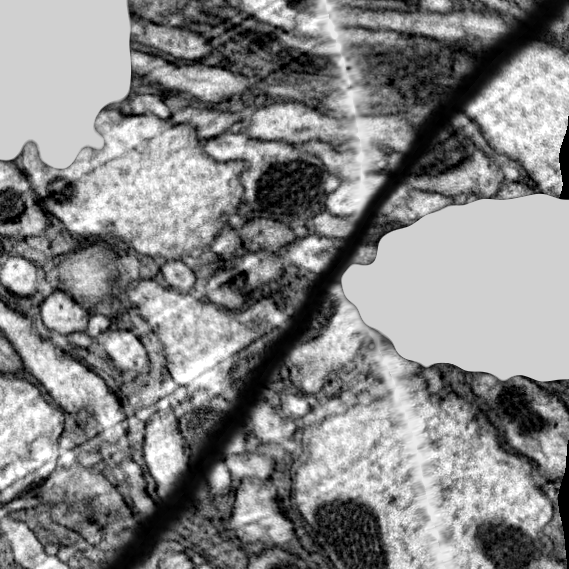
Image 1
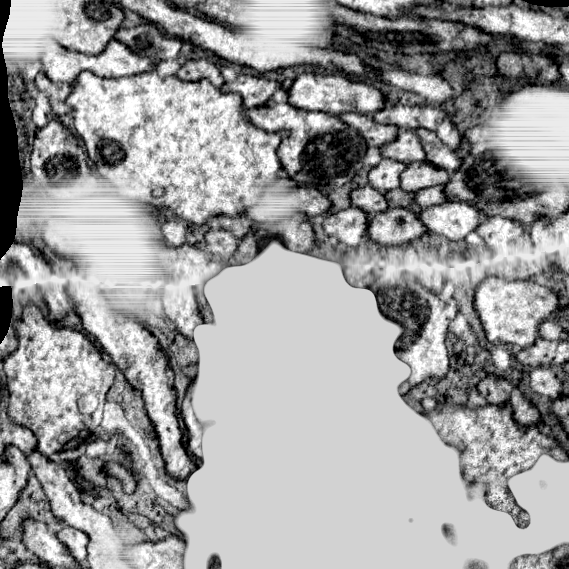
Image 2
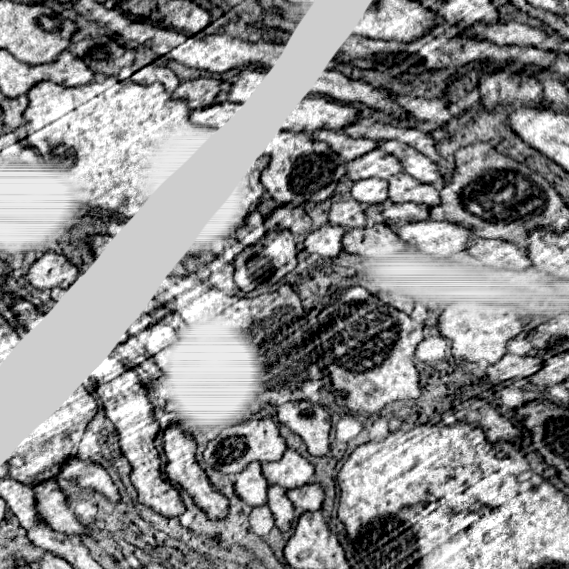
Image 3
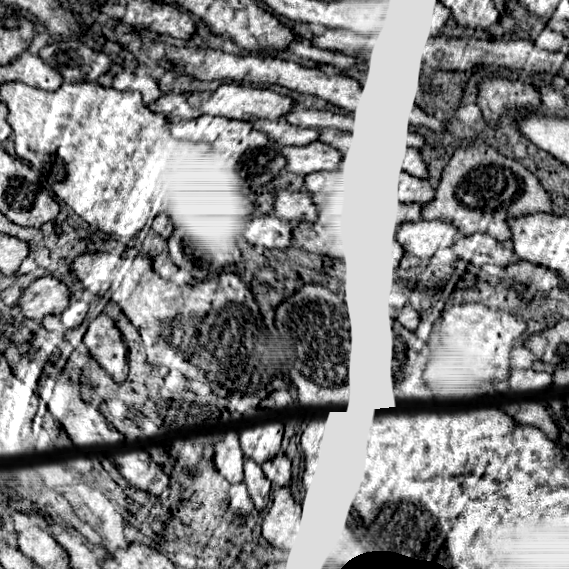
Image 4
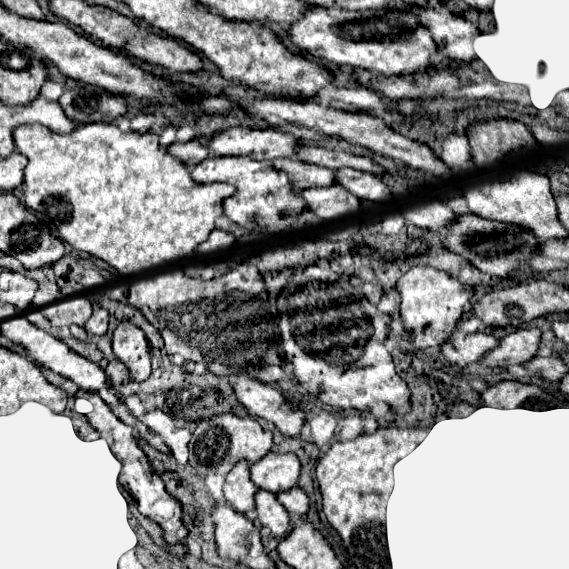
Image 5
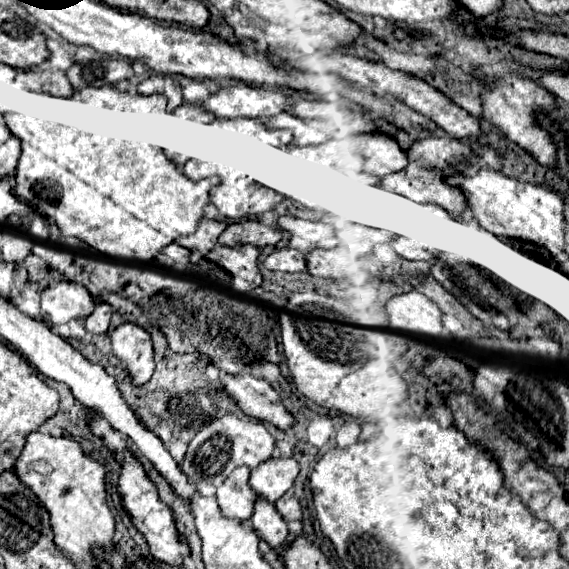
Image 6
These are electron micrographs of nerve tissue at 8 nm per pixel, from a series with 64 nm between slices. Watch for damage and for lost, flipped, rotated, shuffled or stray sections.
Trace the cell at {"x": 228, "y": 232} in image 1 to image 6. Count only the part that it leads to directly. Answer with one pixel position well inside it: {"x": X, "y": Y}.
{"x": 206, "y": 239}

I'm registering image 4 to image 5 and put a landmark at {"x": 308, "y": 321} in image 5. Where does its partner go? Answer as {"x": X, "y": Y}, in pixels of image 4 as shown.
{"x": 301, "y": 341}

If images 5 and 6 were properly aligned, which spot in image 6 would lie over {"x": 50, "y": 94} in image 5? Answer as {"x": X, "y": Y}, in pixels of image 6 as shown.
{"x": 62, "y": 63}

